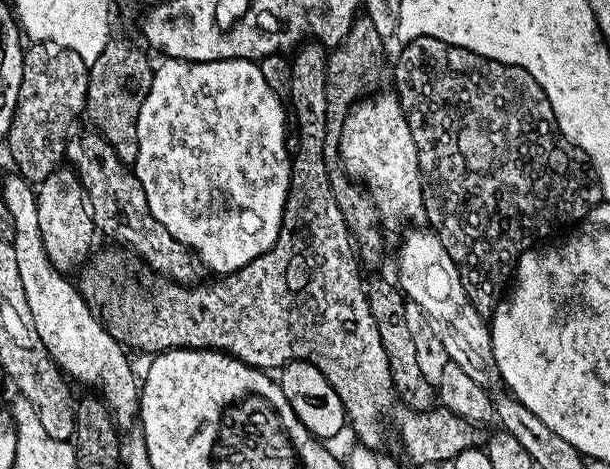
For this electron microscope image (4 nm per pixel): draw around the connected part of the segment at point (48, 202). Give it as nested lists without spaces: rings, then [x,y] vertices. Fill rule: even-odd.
[[[62,166],[47,174],[36,185],[36,195],[38,204],[39,229],[42,235],[43,247],[46,250],[47,258],[54,268],[64,274],[72,274],[81,263],[89,256],[89,251],[93,248],[93,232],[95,236],[95,225],[93,222],[93,211],[89,209],[89,198],[83,190],[81,180],[76,172],[68,166]]]

